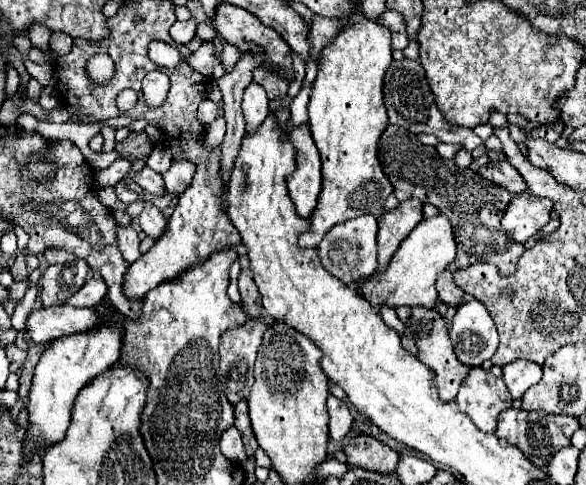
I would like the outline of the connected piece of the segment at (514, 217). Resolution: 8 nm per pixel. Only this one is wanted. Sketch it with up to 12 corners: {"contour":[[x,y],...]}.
{"contour":[[514,195],[502,229],[526,243],[550,221],[552,201]]}

